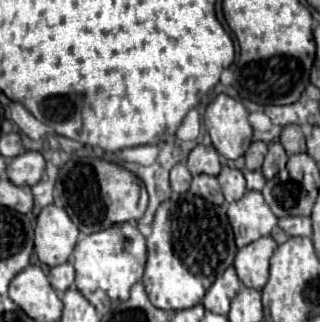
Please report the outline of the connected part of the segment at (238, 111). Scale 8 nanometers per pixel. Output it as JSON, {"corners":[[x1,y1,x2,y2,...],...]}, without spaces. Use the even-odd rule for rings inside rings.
{"corners":[[216,96,204,114,204,126,212,138,214,148,230,160,242,156,252,142,252,126,248,124,248,110,234,98]]}

